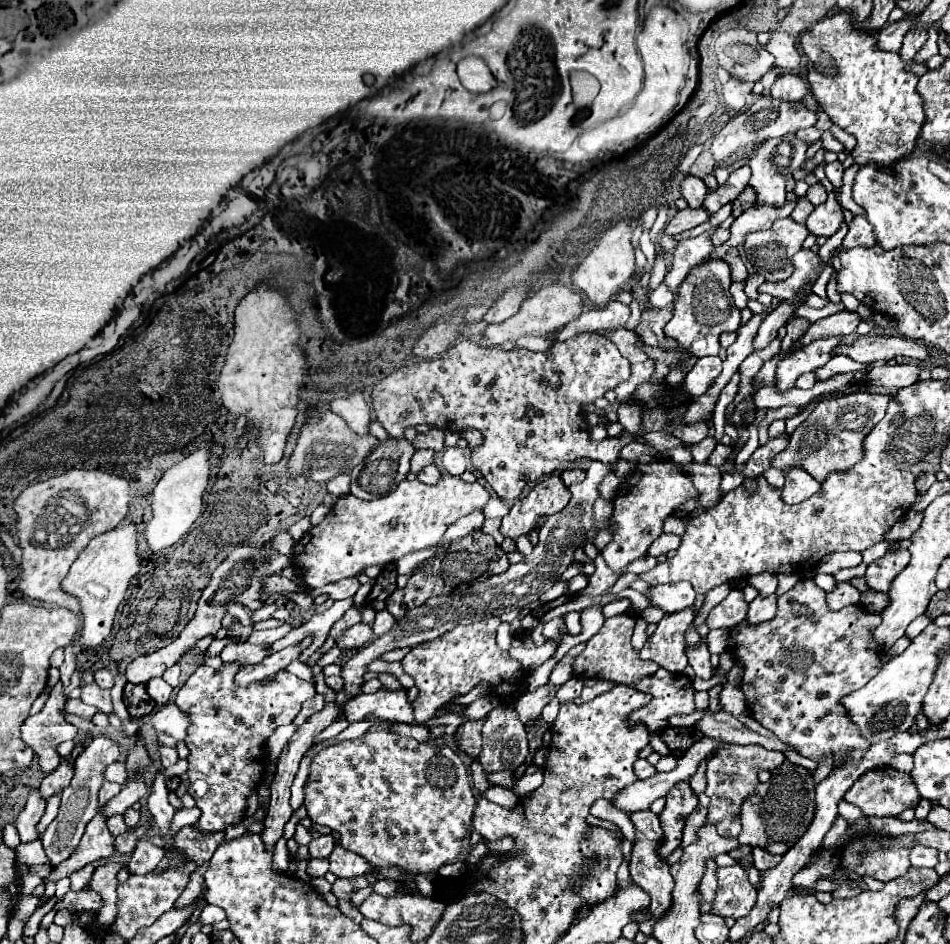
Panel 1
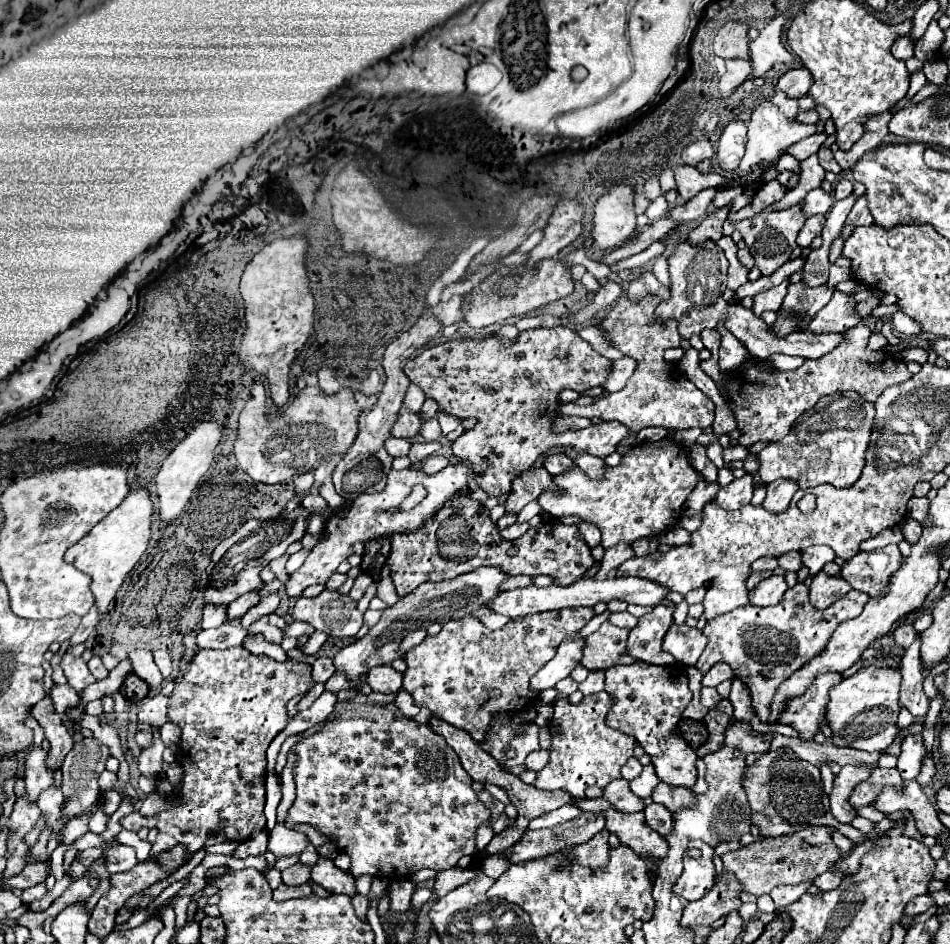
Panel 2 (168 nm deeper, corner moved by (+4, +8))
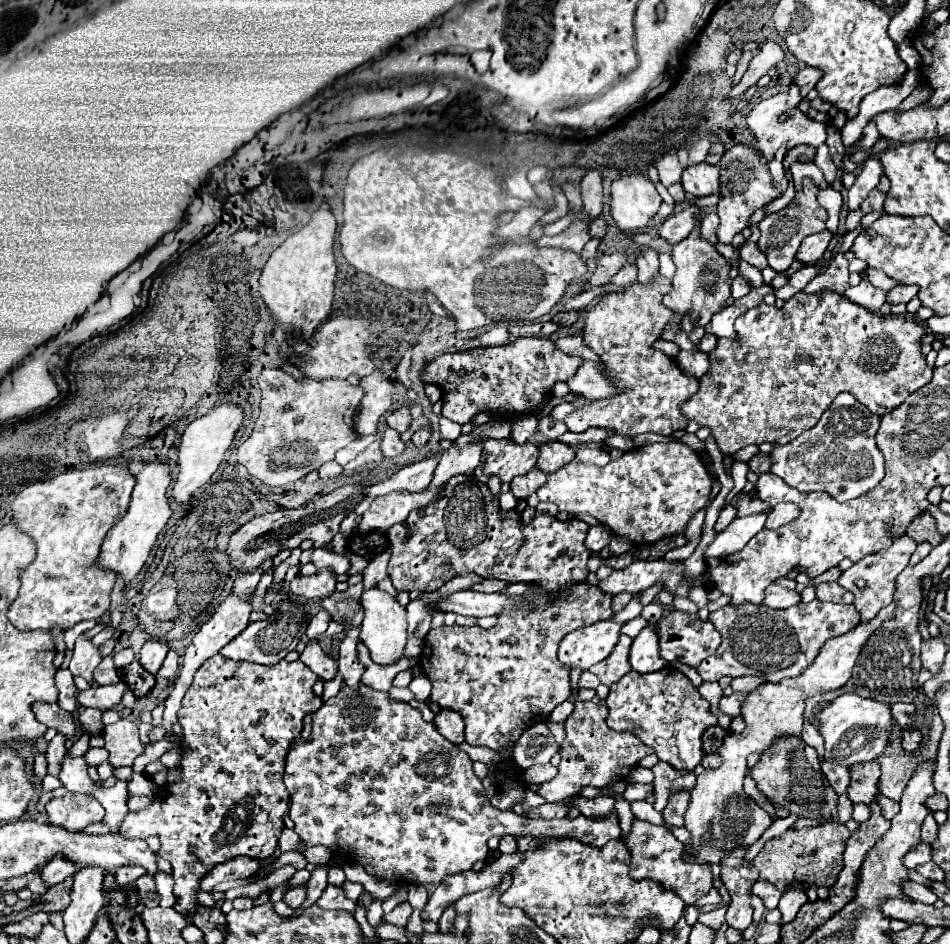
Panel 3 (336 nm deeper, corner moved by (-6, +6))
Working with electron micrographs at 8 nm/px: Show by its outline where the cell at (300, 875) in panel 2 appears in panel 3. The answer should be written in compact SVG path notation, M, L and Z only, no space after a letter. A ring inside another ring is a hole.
M306 884L290 888L290 890L286 892L286 896L284 896L284 902L286 902L288 906L292 906L292 908L298 908L298 906L304 902L304 898L306 898Z

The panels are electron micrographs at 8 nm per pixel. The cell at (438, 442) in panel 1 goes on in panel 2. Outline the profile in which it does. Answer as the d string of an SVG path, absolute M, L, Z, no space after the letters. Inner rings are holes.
M402 406L396 416L396 422L390 428L390 434L396 438L414 438L414 436L418 436L418 430L420 430L418 414L414 414Z

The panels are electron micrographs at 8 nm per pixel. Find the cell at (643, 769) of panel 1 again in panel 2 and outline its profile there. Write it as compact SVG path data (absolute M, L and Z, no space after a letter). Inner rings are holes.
M630 758L624 766L622 766L622 778L624 780L634 780L634 778L638 778L640 776L640 772L642 772L642 764L636 760L636 758Z

